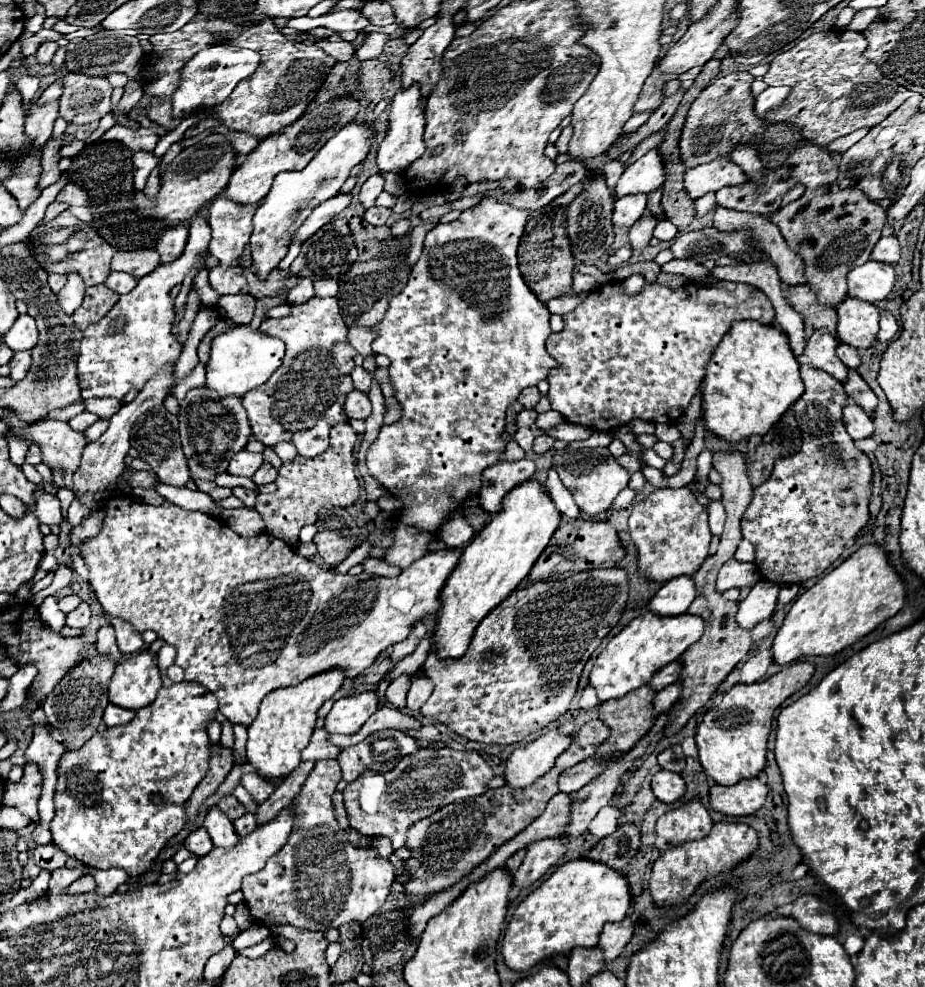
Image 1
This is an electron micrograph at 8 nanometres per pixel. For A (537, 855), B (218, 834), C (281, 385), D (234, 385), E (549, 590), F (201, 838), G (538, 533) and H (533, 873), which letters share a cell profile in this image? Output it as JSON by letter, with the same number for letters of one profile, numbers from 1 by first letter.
{"A":1,"B":2,"C":3,"D":4,"E":5,"F":6,"G":7,"H":1}

